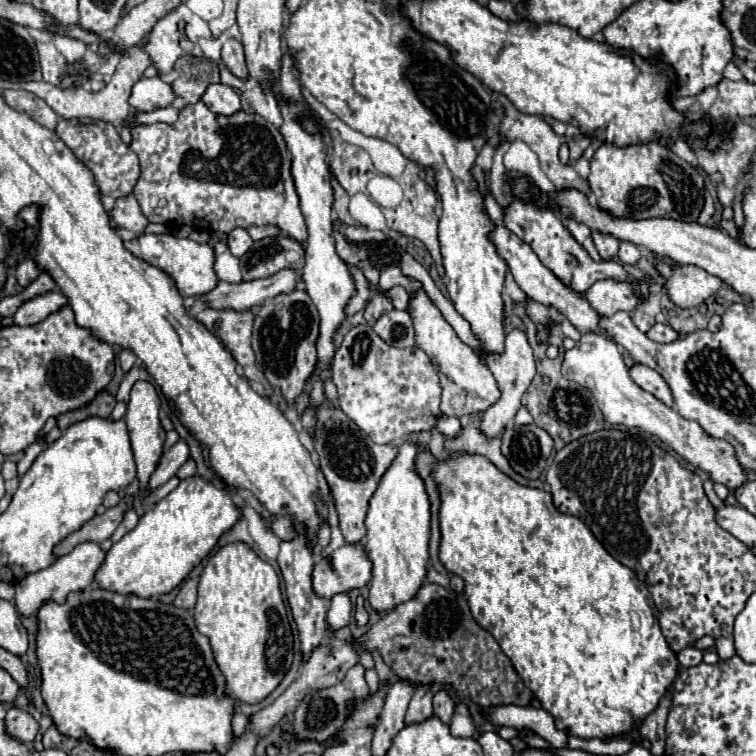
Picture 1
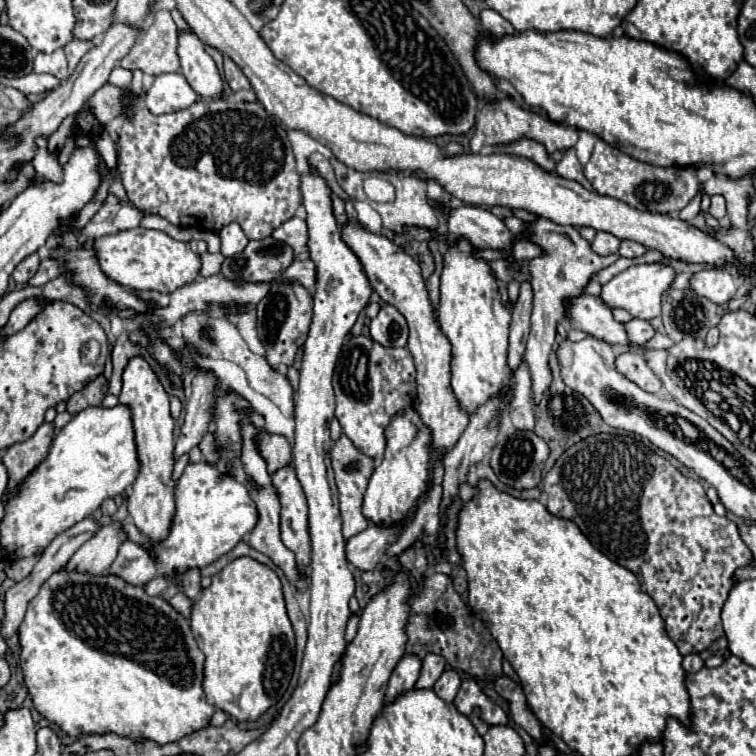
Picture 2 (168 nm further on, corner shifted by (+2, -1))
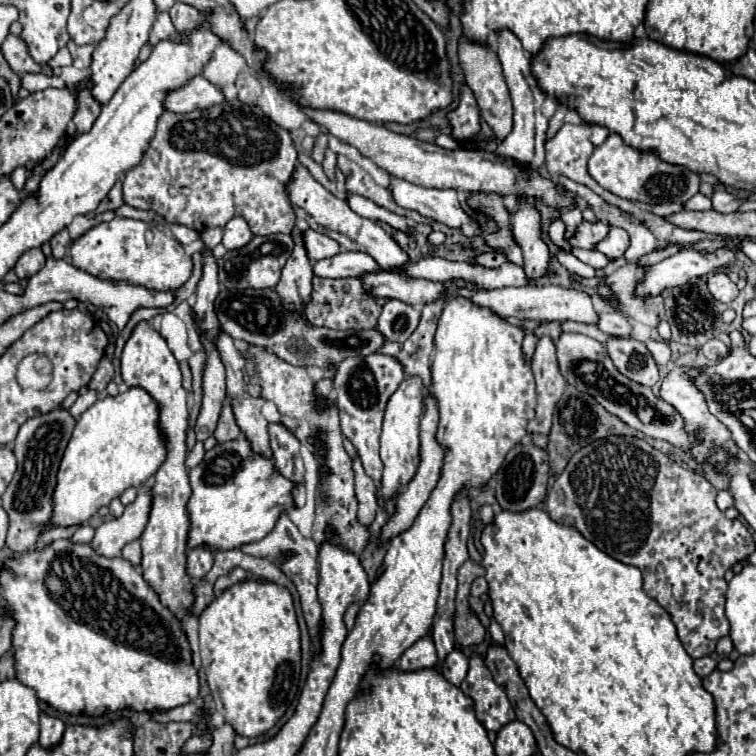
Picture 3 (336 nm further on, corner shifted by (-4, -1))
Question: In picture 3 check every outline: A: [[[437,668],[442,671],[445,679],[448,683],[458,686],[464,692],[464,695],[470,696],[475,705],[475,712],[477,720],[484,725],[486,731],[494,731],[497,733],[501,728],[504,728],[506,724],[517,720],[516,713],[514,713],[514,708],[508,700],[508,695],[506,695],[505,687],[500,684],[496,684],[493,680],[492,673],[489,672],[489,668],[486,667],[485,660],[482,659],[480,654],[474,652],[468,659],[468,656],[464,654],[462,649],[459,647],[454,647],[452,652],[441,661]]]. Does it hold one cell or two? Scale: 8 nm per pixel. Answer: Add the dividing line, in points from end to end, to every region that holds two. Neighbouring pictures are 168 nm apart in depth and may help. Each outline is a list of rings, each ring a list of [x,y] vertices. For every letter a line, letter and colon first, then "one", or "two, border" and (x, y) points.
A: two, border (469, 659), (467, 671), (459, 687)

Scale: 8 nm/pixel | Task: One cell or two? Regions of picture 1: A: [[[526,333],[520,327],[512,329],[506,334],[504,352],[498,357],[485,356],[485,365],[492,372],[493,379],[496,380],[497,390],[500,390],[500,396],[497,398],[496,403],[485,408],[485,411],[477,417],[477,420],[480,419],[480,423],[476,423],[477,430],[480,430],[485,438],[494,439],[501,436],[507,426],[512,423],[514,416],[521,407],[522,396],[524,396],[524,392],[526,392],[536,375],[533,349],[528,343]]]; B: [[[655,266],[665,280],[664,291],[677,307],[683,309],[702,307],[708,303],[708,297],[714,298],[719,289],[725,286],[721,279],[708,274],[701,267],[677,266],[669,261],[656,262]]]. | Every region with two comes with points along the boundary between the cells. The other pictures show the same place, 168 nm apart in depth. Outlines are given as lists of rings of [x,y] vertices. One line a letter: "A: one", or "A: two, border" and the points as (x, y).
A: one
B: one

